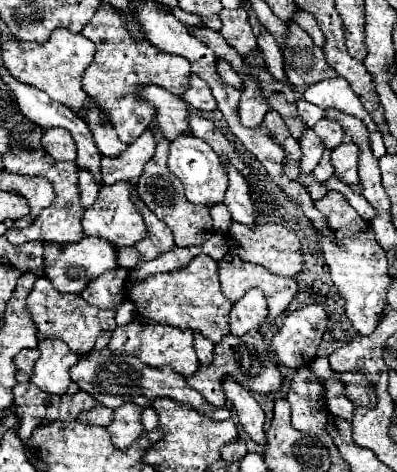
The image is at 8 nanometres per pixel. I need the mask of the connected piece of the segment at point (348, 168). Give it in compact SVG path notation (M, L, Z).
M344 137L338 149L332 149L332 165L336 169L336 177L348 185L358 183L358 145Z

